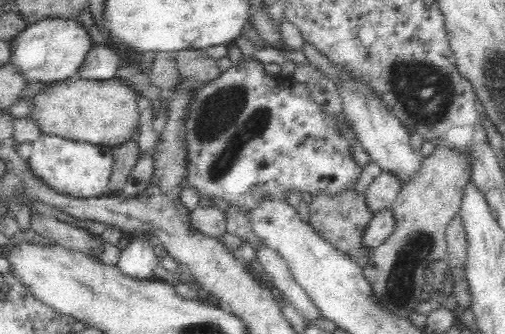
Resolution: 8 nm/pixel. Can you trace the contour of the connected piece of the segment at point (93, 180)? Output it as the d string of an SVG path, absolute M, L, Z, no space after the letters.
M41 133L41 136L33 140L30 145L28 168L33 176L45 187L51 188L51 191L73 199L91 199L95 196L110 194L109 178L114 164L111 146L68 140L45 133Z

